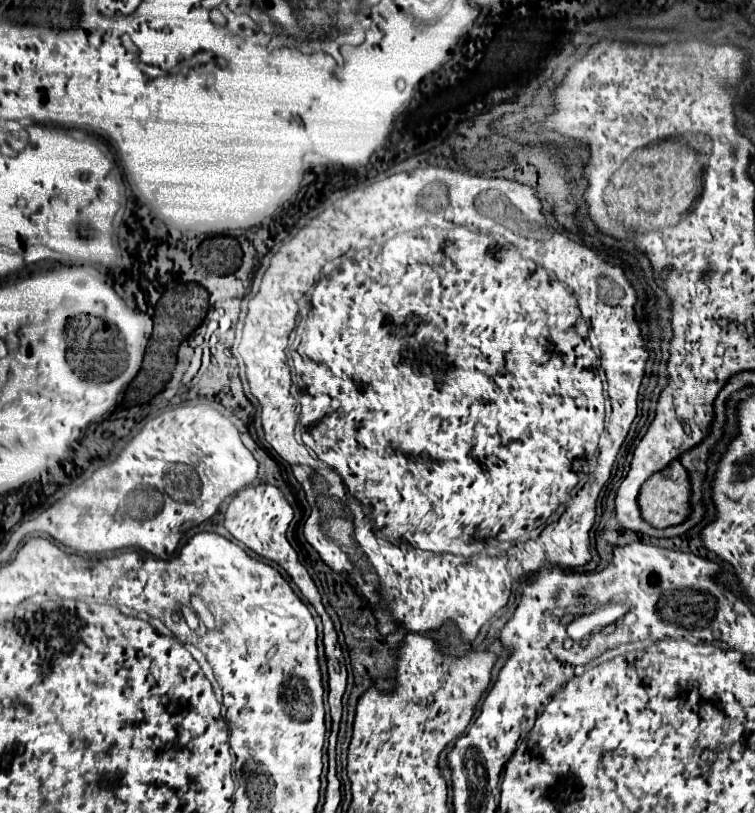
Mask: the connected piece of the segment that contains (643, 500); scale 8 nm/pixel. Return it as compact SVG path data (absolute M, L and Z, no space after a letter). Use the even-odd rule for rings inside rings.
M674 460L660 476L652 476L640 492L640 510L654 528L668 528L686 522L692 514L690 476L680 460Z

